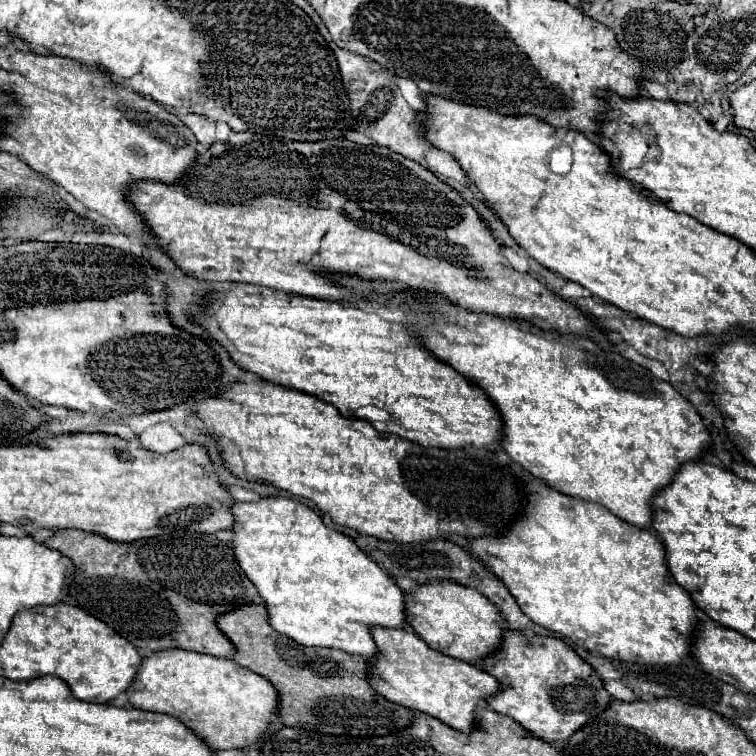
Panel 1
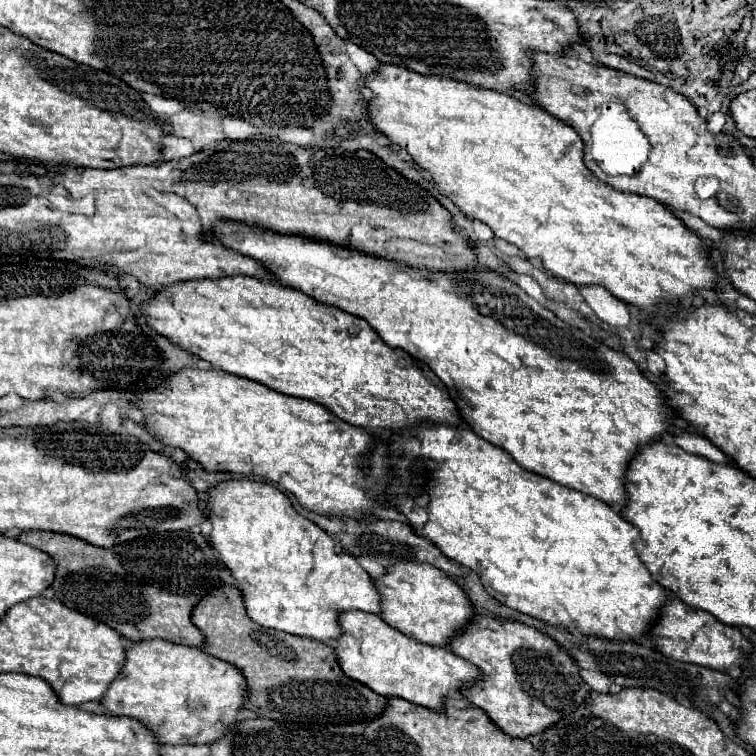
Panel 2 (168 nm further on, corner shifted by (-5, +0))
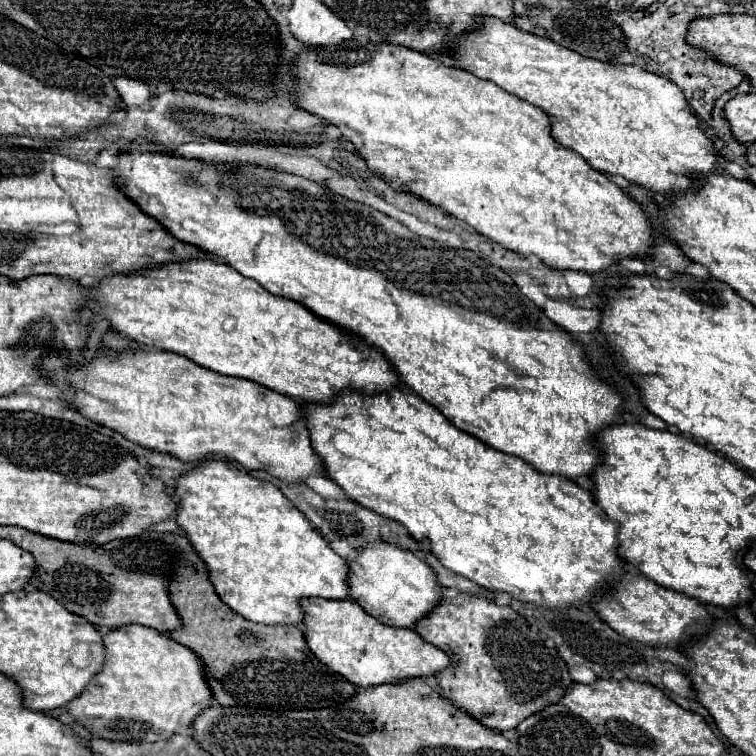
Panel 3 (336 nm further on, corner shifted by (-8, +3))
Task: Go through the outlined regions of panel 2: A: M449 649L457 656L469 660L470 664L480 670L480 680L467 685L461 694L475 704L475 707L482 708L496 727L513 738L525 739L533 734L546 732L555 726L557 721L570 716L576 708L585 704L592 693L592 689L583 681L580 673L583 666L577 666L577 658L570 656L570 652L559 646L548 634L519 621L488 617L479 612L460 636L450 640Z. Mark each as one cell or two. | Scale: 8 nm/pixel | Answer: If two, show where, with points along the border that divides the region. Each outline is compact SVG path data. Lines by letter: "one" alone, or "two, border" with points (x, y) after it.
A: one

